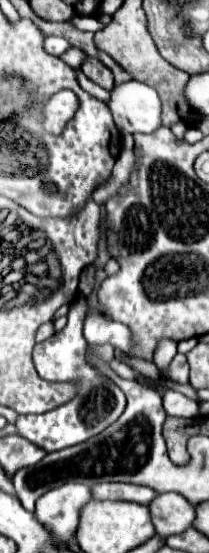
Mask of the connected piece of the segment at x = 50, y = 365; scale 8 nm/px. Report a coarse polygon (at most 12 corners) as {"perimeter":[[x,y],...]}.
{"perimeter":[[86,300],[64,330],[34,346],[50,382],[74,400],[18,416],[18,434],[46,452],[86,442],[126,408],[122,390],[86,362]]}

